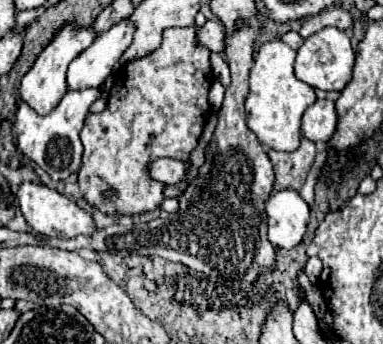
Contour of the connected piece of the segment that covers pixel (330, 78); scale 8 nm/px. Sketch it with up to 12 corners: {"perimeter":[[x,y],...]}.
{"perimeter":[[339,28],[311,34],[297,50],[295,76],[341,92],[355,52]]}

